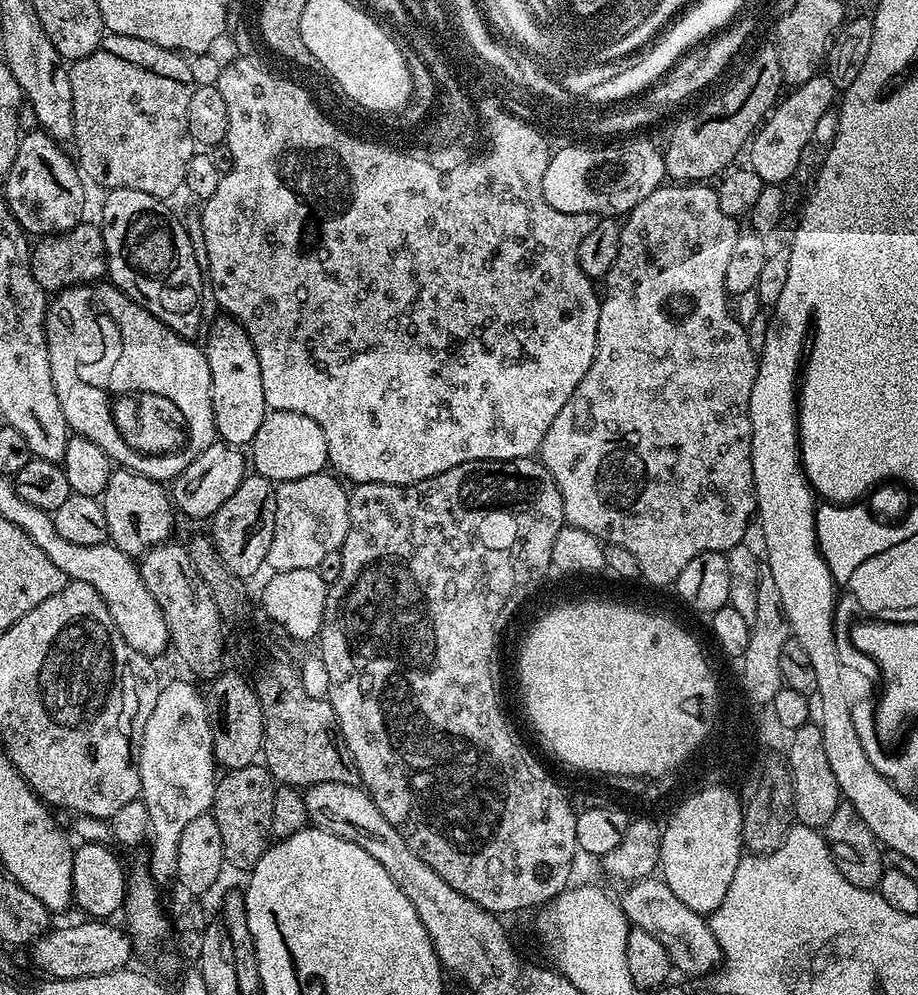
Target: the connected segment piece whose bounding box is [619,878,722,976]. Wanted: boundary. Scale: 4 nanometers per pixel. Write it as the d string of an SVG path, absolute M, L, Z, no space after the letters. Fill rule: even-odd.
M663 879L633 880L625 888L628 889L619 905L629 925L658 938L658 942L666 946L666 954L670 954L670 962L677 973L689 972L692 976L700 976L721 963L722 953L709 921L701 913L690 910L690 906L686 906L686 902L682 902L682 898L678 898Z

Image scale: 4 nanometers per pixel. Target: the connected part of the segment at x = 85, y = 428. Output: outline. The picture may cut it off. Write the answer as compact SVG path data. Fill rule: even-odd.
M93 282L90 284L74 284L65 286L60 292L55 293L48 300L48 309L44 312L44 333L46 334L46 346L48 347L48 358L50 360L50 378L54 382L54 390L58 396L58 406L61 407L62 414L69 429L75 435L85 436L94 442L94 428L102 428L106 422L106 412L104 412L104 394L102 390L120 390L120 394L126 394L128 400L132 400L136 404L136 400L140 398L174 398L176 404L186 412L192 430L196 434L194 438L194 452L202 454L202 450L206 450L206 446L210 446L217 439L216 423L214 422L214 410L212 409L212 399L210 398L210 366L204 357L204 349L199 343L193 342L191 339L182 337L174 331L173 328L167 328L162 321L159 321L154 314L150 314L138 302L134 302L128 297L122 289L116 287L111 282Z

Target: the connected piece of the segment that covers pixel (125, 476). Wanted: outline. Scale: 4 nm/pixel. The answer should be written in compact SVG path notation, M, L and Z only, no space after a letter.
M117 467L113 471L110 482L102 497L108 540L127 556L139 558L159 548L169 539L172 532L172 512L174 505L166 491L165 485L159 480L151 480L127 468Z

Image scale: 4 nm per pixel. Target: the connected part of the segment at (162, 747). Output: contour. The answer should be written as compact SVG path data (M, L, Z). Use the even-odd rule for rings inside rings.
M172 682L170 684L165 683L159 692L158 700L156 700L156 706L154 711L150 714L150 718L147 719L146 726L140 731L140 744L138 740L138 747L136 750L136 761L139 766L139 778L140 778L140 799L143 801L147 808L148 822L150 832L150 842L152 840L152 846L150 848L150 858L148 858L148 865L150 872L154 878L154 881L160 886L164 886L168 880L175 875L177 864L177 844L181 840L181 832L194 820L196 817L205 815L212 807L213 791L216 788L216 779L218 776L218 766L215 762L215 756L213 754L213 734L212 727L209 724L207 701L202 692L198 692L188 682Z

